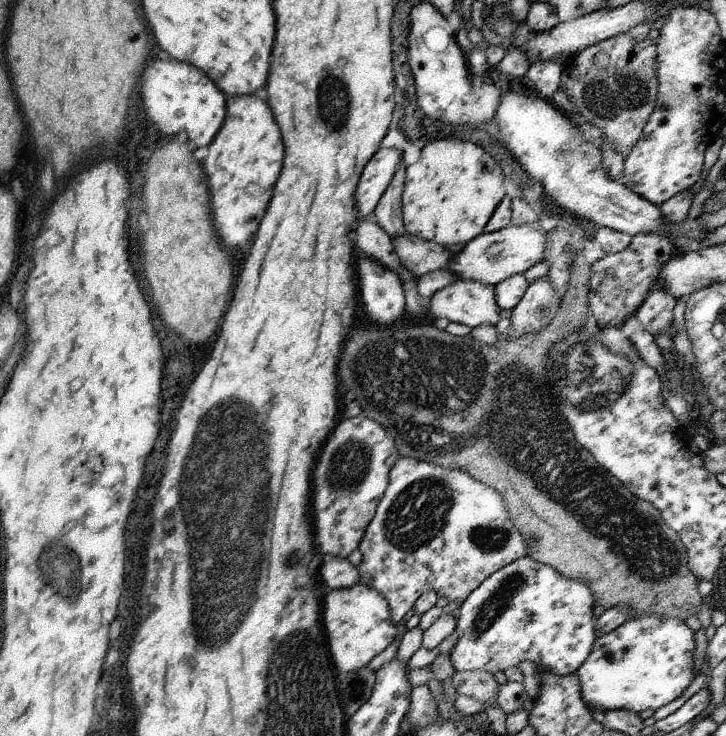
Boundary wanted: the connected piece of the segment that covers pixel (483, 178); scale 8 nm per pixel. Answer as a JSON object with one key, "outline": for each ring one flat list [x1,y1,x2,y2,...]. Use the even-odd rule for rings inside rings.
{"outline":[[455,138,447,140,433,140,429,142,417,162,407,166,403,170,405,174,405,190,401,196,403,202,403,226,405,234,423,238,427,242,435,242,439,246,455,246,455,244,467,244,475,240,479,234,483,234,483,226,491,218,495,206,503,198,503,176,499,166,493,162,493,158,481,150,479,146]]}

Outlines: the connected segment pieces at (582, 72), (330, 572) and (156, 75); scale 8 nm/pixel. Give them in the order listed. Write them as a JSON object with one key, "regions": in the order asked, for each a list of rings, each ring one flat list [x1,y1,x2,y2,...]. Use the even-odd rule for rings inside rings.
{"regions":[[[619,34,583,52,569,56,561,64,559,90,575,106,575,110,611,140,619,154,627,158,655,108,657,100,657,46,651,40,633,40,629,34]],[[327,558,323,562,323,574,317,576,325,590,343,590,361,582,359,570,351,566,345,558]],[[155,58,147,64,147,70,143,70,143,82,139,82,139,98,145,118,149,110,149,122,153,126,157,124,163,136,175,130,183,130,197,148,209,146,213,142,227,116,225,94,217,86,213,86,205,72,175,58]]]}

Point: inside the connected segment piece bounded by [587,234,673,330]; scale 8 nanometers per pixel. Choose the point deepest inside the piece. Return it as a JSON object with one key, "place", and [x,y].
{"place":[618,283]}

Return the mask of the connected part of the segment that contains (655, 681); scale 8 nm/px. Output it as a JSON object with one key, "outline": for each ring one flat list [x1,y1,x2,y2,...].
{"outline":[[639,616,635,620,625,620,619,628,613,632,601,636,595,640,593,650,589,658,581,664,581,668,575,672,581,680,581,700,587,704,589,710,601,710,603,714,613,710,625,710,639,714,641,710,657,710,687,690,687,686,693,682,693,634,683,620,663,620,659,616]]}

